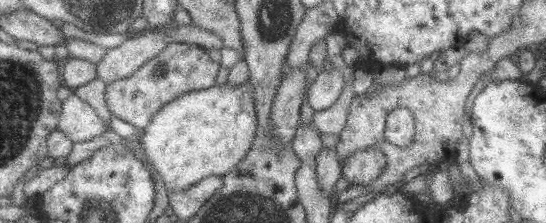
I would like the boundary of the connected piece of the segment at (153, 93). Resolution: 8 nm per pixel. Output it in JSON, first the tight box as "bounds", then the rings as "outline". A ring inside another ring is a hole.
{"bounds":[106,43,221,129],"outline":[[[172,43],[163,53],[152,58],[135,74],[108,84],[106,101],[115,116],[146,129],[168,102],[187,92],[211,88],[217,85],[217,70],[221,64],[209,56],[209,52],[195,44]]]}

